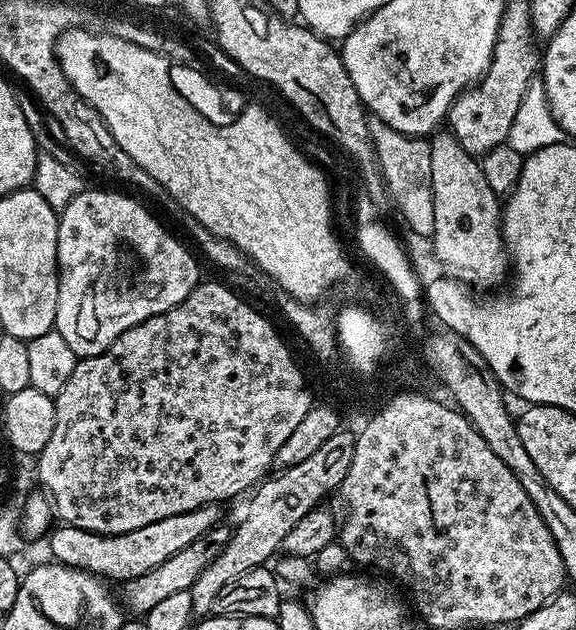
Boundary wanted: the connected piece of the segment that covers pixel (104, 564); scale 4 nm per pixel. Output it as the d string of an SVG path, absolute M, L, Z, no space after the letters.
M209 504L172 518L164 518L160 522L151 522L148 526L140 526L140 530L128 530L128 534L115 536L80 530L71 524L58 526L50 536L50 552L54 555L51 557L59 564L79 568L107 581L135 580L140 578L140 574L148 574L152 566L160 566L164 558L172 558L176 550L184 550L188 542L196 542L196 538L215 527L219 523L218 510L218 504Z

